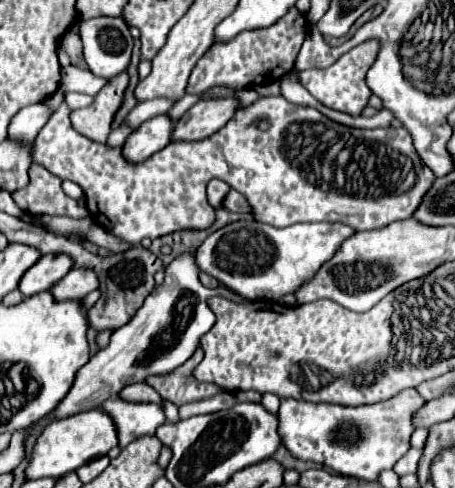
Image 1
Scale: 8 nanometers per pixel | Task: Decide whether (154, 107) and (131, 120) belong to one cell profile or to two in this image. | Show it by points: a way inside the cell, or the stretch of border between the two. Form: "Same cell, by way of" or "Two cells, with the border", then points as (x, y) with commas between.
Same cell, by way of (142, 112)

